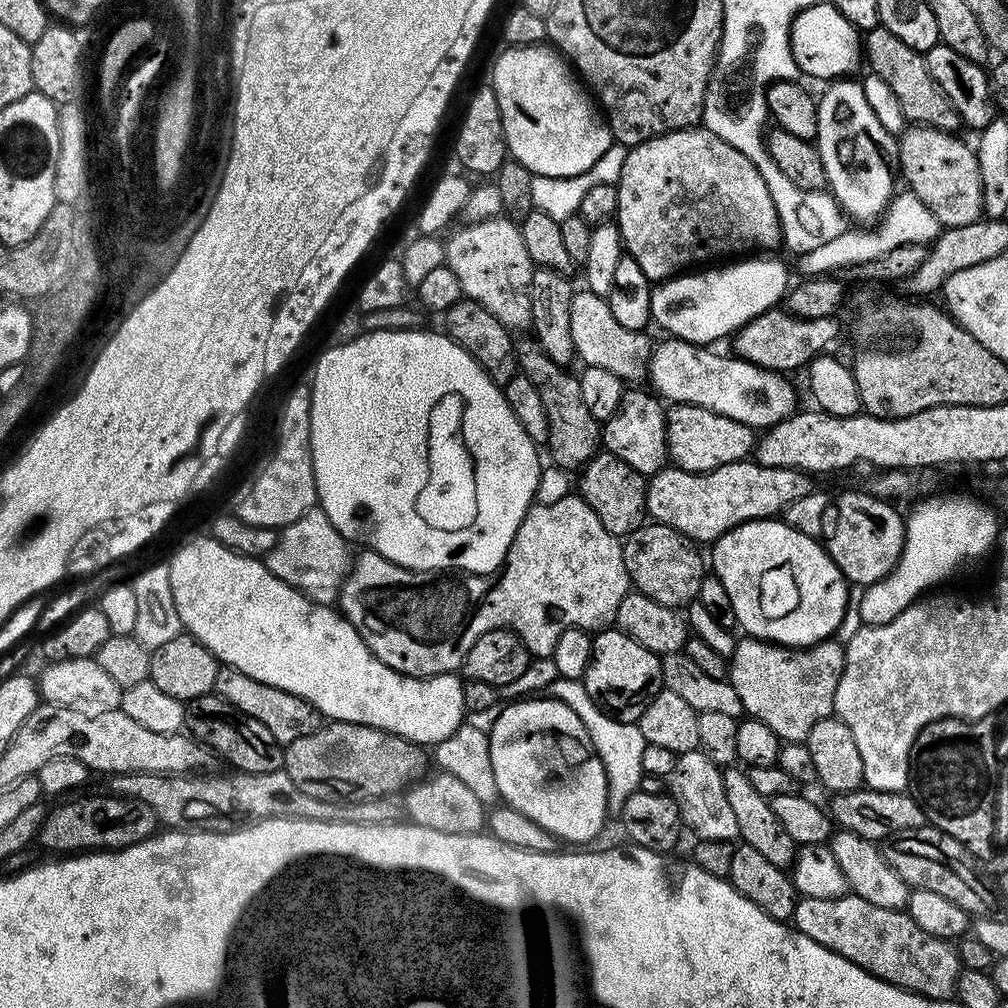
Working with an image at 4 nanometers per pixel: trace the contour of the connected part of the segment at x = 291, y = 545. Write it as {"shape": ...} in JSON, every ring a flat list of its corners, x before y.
{"shape":[[319,506,312,507,297,521,279,529,276,544,266,557,268,568,282,582,297,590,314,604,335,605,340,599,340,588,354,563,353,553,348,553,349,541,344,539,326,518]]}

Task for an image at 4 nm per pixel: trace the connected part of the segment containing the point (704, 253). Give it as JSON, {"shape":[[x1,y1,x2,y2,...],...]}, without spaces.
{"shape":[[703,126,674,130,635,144,628,149,615,188,614,224,620,229,623,251,638,262,642,274,653,282,670,280,693,266,715,261,712,260,715,256,772,250,782,240,782,212,777,197,766,186,766,178,758,174,758,166,746,154,734,150,730,142,722,142,718,134]]}

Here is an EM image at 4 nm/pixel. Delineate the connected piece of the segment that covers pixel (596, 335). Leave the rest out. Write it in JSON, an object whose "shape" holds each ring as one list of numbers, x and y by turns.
{"shape":[[587,290,577,291,570,306,570,338,574,338,576,355,587,367,599,366,618,374,625,382,640,382,646,376,646,361,652,353,654,340,647,331,626,330,610,314,610,306,605,297]]}

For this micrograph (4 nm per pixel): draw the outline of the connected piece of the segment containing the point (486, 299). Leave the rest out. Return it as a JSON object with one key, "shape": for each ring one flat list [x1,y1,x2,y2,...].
{"shape":[[497,218,478,222,477,224,465,223,448,240,448,257,446,263,450,270,454,270,458,282,462,282,462,290,467,299,478,302,498,322,502,322,510,330,516,328,527,329,532,322,532,273,534,265,530,254,526,254,526,242,522,242,519,223,507,218]]}

